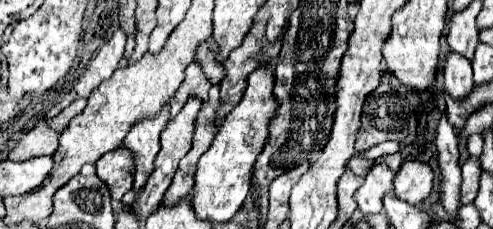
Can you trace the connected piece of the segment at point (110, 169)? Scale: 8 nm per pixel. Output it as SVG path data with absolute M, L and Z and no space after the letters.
M117 148L113 152L107 152L95 166L99 178L109 186L109 192L115 200L121 200L123 194L131 190L135 162L131 152L127 152L127 148Z

